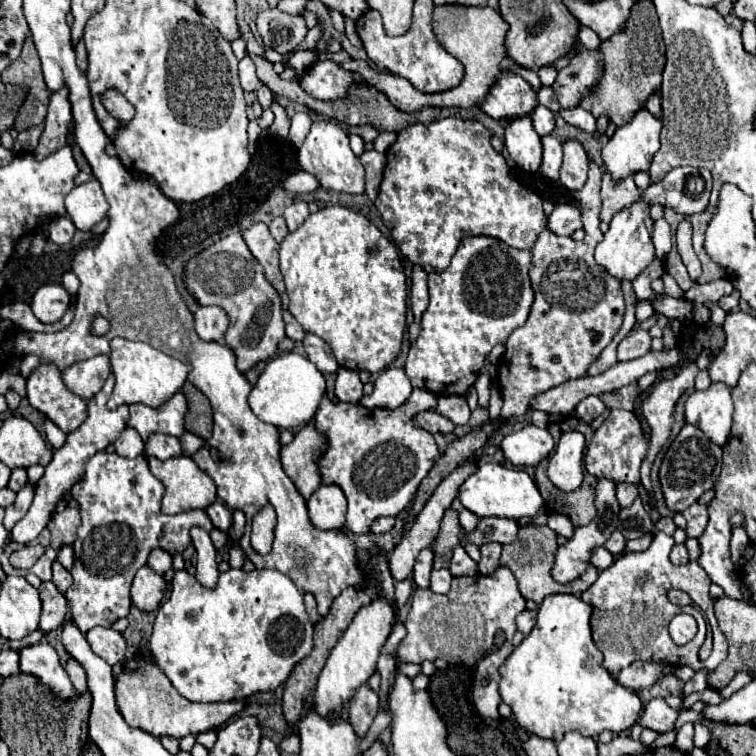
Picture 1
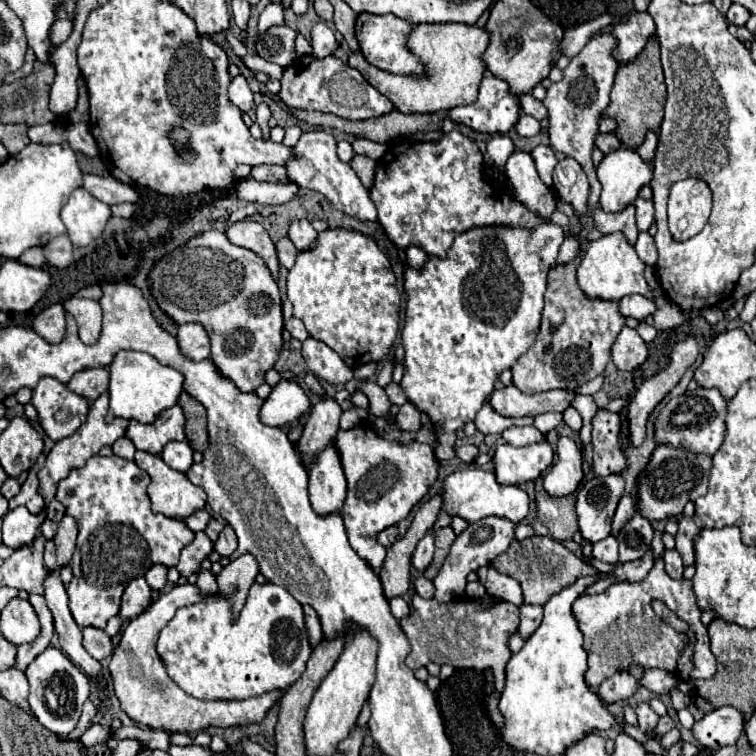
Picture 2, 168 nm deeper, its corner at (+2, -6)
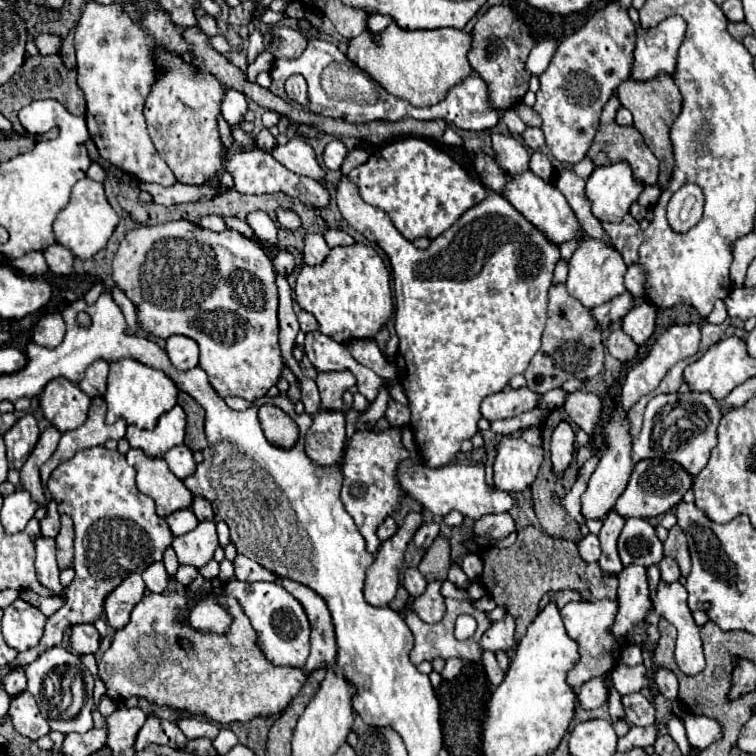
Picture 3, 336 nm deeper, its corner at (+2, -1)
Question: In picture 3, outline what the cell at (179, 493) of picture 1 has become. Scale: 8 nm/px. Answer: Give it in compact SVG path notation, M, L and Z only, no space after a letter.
M130 448L126 454L128 462L136 468L136 486L142 494L150 496L156 502L156 512L166 518L168 514L190 508L192 492L184 486L180 478L176 478L164 458L146 456L142 450Z

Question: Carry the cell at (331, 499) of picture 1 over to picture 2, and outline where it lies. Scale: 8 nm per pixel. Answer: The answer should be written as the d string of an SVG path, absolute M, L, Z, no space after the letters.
M334 441L310 465L310 499L318 515L340 511L346 499L346 477Z

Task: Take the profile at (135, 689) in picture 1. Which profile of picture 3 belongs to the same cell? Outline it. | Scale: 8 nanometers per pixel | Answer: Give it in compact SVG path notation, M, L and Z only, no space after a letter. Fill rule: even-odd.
M224 584L200 590L192 590L190 586L186 586L182 590L174 590L168 594L144 596L134 606L130 622L122 630L116 630L110 648L104 652L98 664L98 674L104 680L106 694L112 700L120 702L138 696L146 698L150 704L156 704L160 708L168 706L184 710L188 714L202 714L220 724L250 722L256 716L270 716L282 712L290 704L290 700L298 694L298 690L306 680L306 674L300 668L272 666L262 656L262 652L256 646L256 632L248 622L248 616L244 614L238 600L226 594ZM204 598L216 598L216 602L220 602L220 606L224 606L228 614L232 614L232 626L228 628L228 634L200 634L198 630L192 630L192 626L188 626L188 610L192 610L192 606L196 606L196 602L202 602ZM178 636L188 636L192 648L184 650L178 642Z

